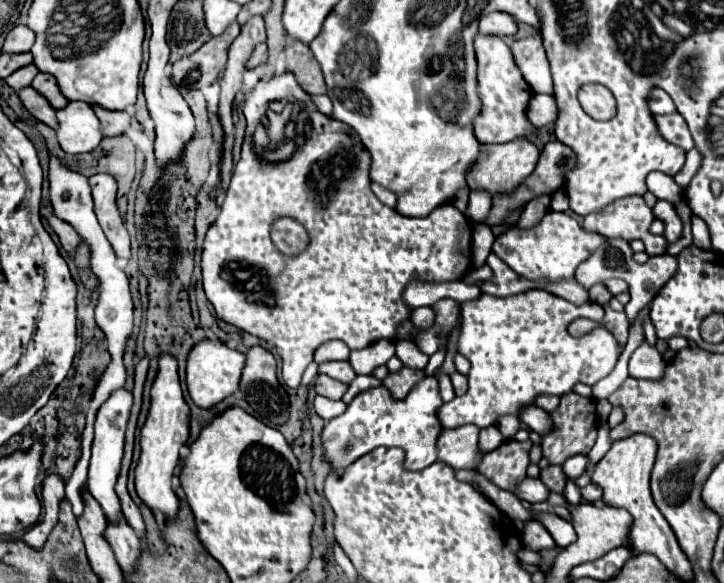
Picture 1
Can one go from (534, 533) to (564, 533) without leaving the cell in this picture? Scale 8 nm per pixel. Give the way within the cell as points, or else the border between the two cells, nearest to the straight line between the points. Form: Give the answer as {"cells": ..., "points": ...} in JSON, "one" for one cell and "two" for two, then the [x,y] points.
{"cells":"two","points":[[530,519],[539,521],[547,529],[547,531],[551,534],[551,537],[554,539],[557,547]]}

